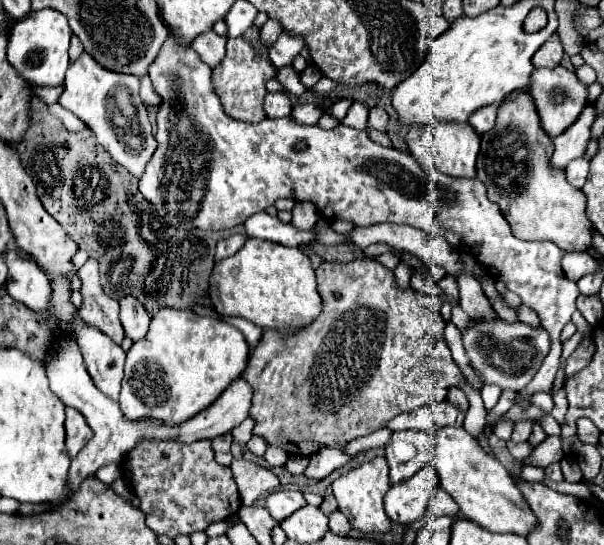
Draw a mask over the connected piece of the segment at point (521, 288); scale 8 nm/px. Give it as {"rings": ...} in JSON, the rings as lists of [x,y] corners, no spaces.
{"rings":[[[167,37],[165,45],[161,47],[157,59],[153,61],[151,69],[149,69],[149,77],[153,81],[153,87],[155,91],[163,97],[163,105],[159,107],[159,113],[157,113],[157,149],[153,153],[153,157],[149,159],[147,167],[145,167],[145,173],[139,181],[139,191],[143,193],[143,197],[147,197],[147,201],[151,201],[159,213],[159,217],[173,225],[173,227],[179,227],[179,229],[213,229],[213,231],[219,231],[219,229],[233,229],[235,225],[243,223],[247,217],[251,217],[253,213],[259,213],[263,211],[265,207],[273,205],[275,199],[279,197],[291,197],[291,199],[307,199],[311,203],[315,203],[320,216],[325,215],[328,218],[341,219],[341,221],[347,221],[355,227],[367,227],[367,225],[373,225],[373,223],[383,223],[383,221],[391,221],[391,223],[405,223],[405,225],[411,225],[411,227],[417,227],[417,229],[423,229],[425,233],[431,233],[431,235],[441,235],[449,241],[451,247],[457,247],[457,249],[465,249],[467,253],[473,253],[473,257],[477,259],[477,263],[481,263],[485,269],[489,269],[489,273],[497,279],[497,281],[503,281],[509,291],[517,293],[521,297],[521,301],[531,307],[531,309],[577,309],[575,307],[575,301],[579,297],[579,289],[577,289],[577,283],[567,279],[567,275],[563,273],[563,267],[561,267],[561,259],[563,259],[563,249],[559,249],[557,245],[553,245],[553,241],[523,241],[523,239],[517,239],[511,231],[511,225],[509,221],[505,219],[505,215],[501,213],[499,205],[495,205],[493,201],[489,201],[487,193],[485,193],[485,185],[473,177],[473,179],[467,179],[467,177],[453,177],[453,175],[447,175],[447,173],[435,173],[435,181],[425,173],[425,169],[409,155],[409,153],[403,153],[399,149],[387,149],[387,147],[381,147],[377,143],[373,143],[367,135],[367,131],[359,131],[359,129],[353,129],[353,127],[347,127],[343,123],[339,123],[339,127],[335,129],[319,129],[319,127],[307,127],[307,125],[299,125],[299,123],[293,123],[291,117],[285,117],[285,119],[265,119],[261,121],[259,125],[247,125],[247,123],[241,123],[241,121],[233,121],[231,117],[227,117],[223,113],[223,107],[221,107],[221,101],[219,97],[213,93],[213,85],[211,85],[211,67],[205,65],[203,61],[199,61],[199,55],[191,49],[191,47],[181,47],[177,45],[177,41],[173,37]]]}

